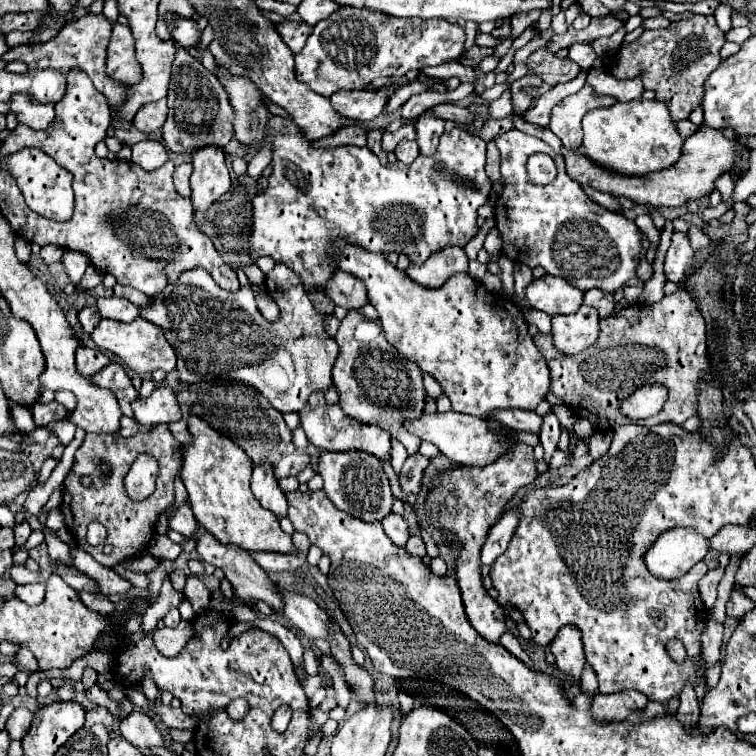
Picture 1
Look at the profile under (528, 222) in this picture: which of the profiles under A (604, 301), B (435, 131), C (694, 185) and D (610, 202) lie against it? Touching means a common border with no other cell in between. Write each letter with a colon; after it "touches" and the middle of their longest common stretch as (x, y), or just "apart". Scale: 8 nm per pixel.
A: touches (600, 288)
B: apart
C: touches (566, 171)
D: touches (598, 203)

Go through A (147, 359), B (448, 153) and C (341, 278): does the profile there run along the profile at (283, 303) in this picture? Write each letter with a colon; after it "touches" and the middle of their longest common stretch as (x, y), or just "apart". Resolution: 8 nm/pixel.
A: touches (164, 337)
B: touches (303, 287)
C: apart

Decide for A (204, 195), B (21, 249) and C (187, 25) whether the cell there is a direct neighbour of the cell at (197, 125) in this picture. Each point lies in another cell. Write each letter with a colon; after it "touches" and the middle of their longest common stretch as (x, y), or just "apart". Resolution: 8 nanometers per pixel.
A: touches (207, 145)
B: apart
C: touches (177, 44)

